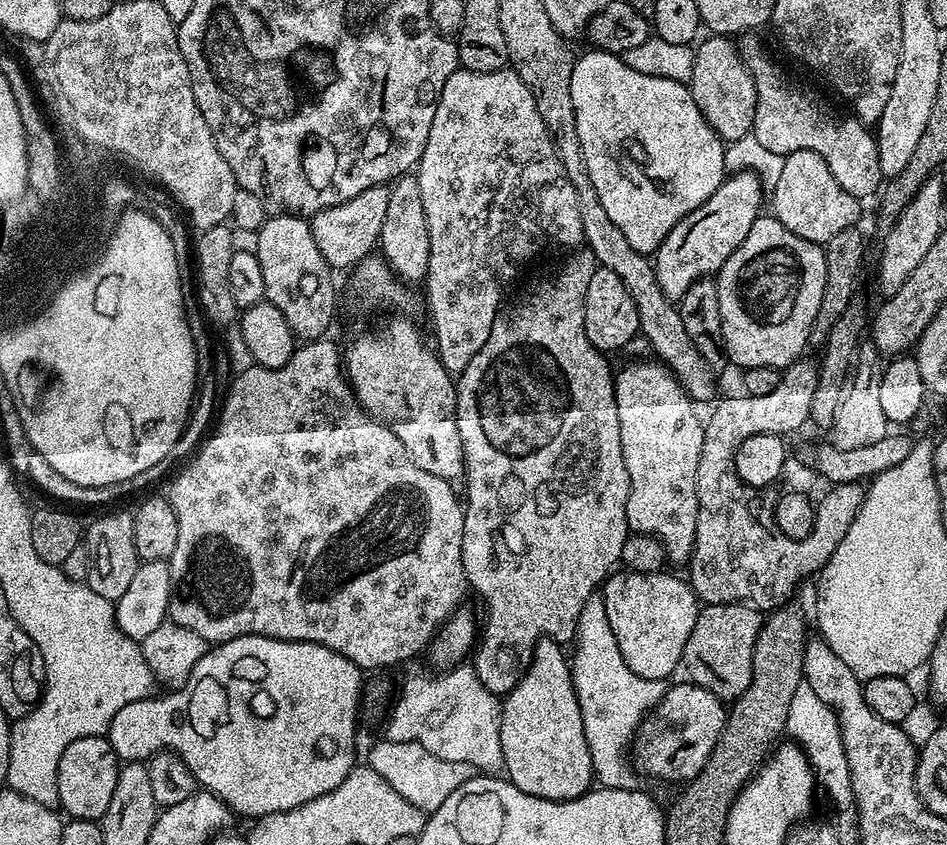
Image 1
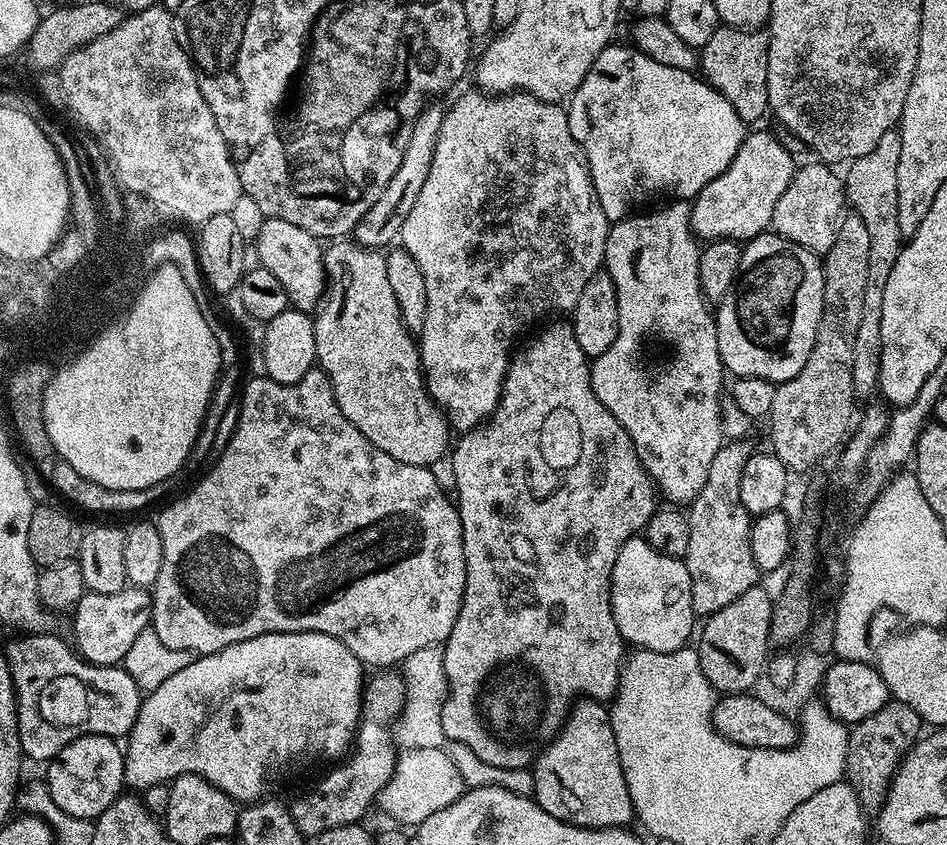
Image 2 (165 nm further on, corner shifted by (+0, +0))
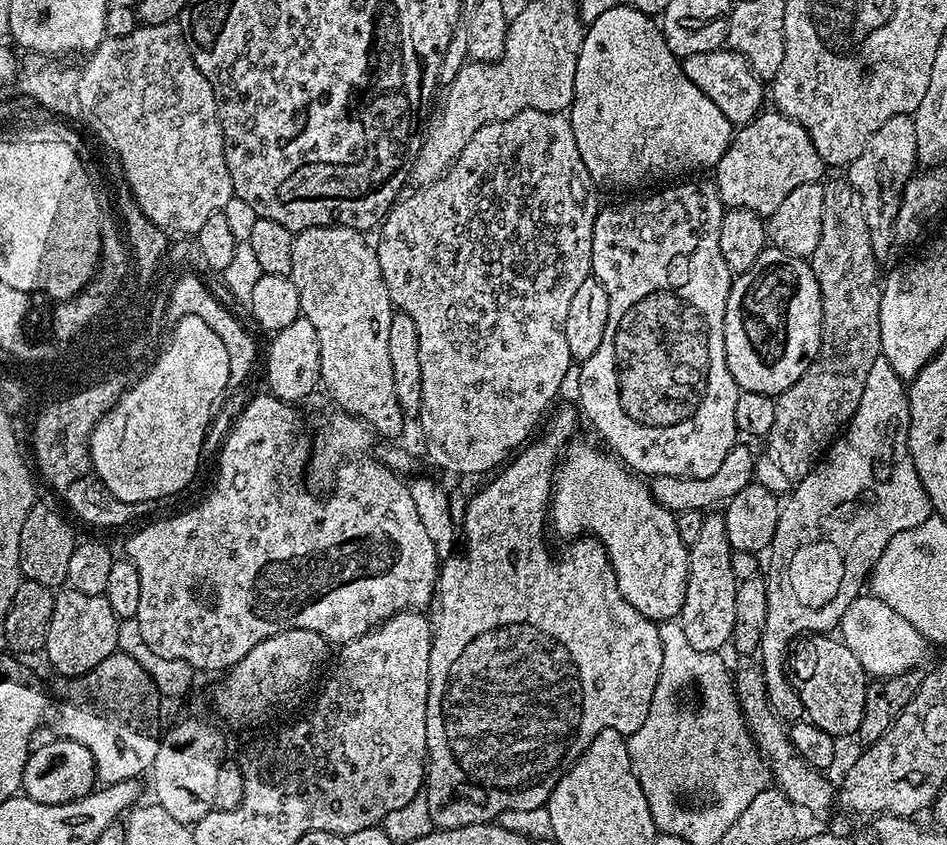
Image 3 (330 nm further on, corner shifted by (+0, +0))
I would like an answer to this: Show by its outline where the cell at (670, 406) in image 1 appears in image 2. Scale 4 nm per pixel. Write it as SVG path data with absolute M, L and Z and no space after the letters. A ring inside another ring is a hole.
M684 202L665 204L668 204L665 208L660 208L657 212L648 212L645 216L629 214L624 219L615 221L609 227L603 267L610 274L610 278L614 282L614 290L618 294L618 334L614 338L614 342L610 342L608 349L591 361L590 371L592 389L598 398L598 402L602 402L602 406L606 406L606 410L610 410L610 414L614 414L614 418L618 418L618 422L626 430L626 434L630 434L638 458L647 470L653 484L656 485L659 495L663 499L665 496L668 499L665 501L671 502L673 505L688 506L698 494L698 490L702 490L702 486L706 486L706 474L709 473L710 462L714 462L714 454L726 442L722 434L722 418L720 417L720 401L722 399L720 391L723 388L725 391L726 388L726 380L724 384L726 369L718 354L716 317L709 301L702 294L702 286L698 278L701 245L698 243L696 233L692 230L692 209Z

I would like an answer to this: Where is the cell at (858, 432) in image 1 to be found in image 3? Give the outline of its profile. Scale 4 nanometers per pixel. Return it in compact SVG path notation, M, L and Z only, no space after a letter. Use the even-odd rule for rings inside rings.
M911 115L889 118L874 138L866 142L862 154L846 169L846 178L862 194L862 206L866 206L866 226L870 226L870 246L874 246L877 261L884 259L892 252L896 240L896 219L900 209L900 195L908 185L908 180L917 171L918 134L914 130Z

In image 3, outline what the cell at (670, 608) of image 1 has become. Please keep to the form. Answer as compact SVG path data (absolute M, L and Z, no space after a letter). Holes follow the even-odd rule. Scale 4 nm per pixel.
M569 443L566 451L563 453L562 459L559 461L558 467L554 473L554 483L552 486L552 502L550 505L550 528L557 532L560 536L568 536L567 538L580 538L585 533L591 534L603 544L604 549L608 552L610 562L614 566L614 574L618 578L618 590L622 590L622 598L626 598L626 602L630 602L630 606L634 606L634 610L638 610L638 614L642 614L647 620L663 622L666 620L675 620L682 610L682 602L686 598L686 586L688 585L688 549L689 545L682 542L682 538L678 538L678 526L676 525L677 513L666 510L662 504L659 504L652 496L651 487L637 473L629 470L615 455L609 454L607 451L599 452L592 444L576 444Z

